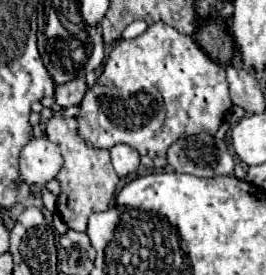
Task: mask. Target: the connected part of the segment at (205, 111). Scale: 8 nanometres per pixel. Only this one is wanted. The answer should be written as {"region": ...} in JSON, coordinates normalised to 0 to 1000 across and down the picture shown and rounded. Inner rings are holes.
{"region":[[[583,80],[523,138],[455,145],[417,182],[417,196],[395,218],[380,276],[305,371],[289,444],[297,444],[297,495],[342,538],[410,545],[432,524],[477,524],[508,538],[530,567],[590,575],[620,567],[628,538],[680,495],[741,495],[756,480],[808,487],[861,393],[868,356],[853,327],[846,247],[778,211],[778,196],[748,175],[726,131],[680,124],[620,80]],[[560,313],[583,313],[590,335],[605,342],[605,393],[575,429],[560,429]]]}

